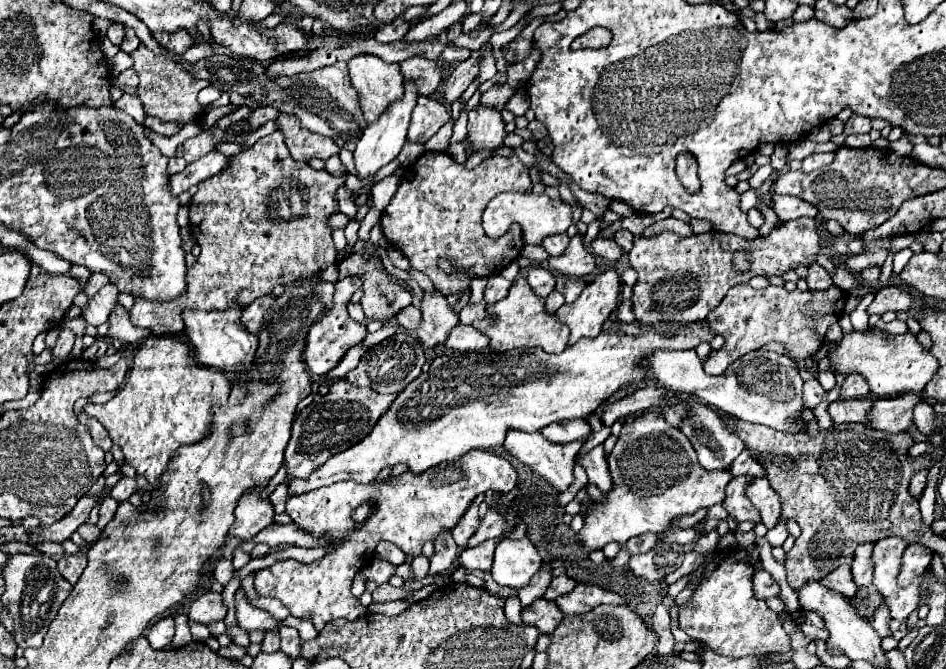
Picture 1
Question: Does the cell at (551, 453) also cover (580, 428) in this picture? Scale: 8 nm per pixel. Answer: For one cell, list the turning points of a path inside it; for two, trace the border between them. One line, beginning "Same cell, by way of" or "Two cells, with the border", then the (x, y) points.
Two cells, with the border (542, 431), (542, 434), (548, 440), (551, 440), (552, 442), (558, 444), (567, 444), (585, 438)

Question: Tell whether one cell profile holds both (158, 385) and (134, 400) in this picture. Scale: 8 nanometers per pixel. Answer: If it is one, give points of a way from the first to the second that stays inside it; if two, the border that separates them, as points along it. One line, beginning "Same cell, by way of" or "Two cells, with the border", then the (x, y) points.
Same cell, by way of (141, 398)

